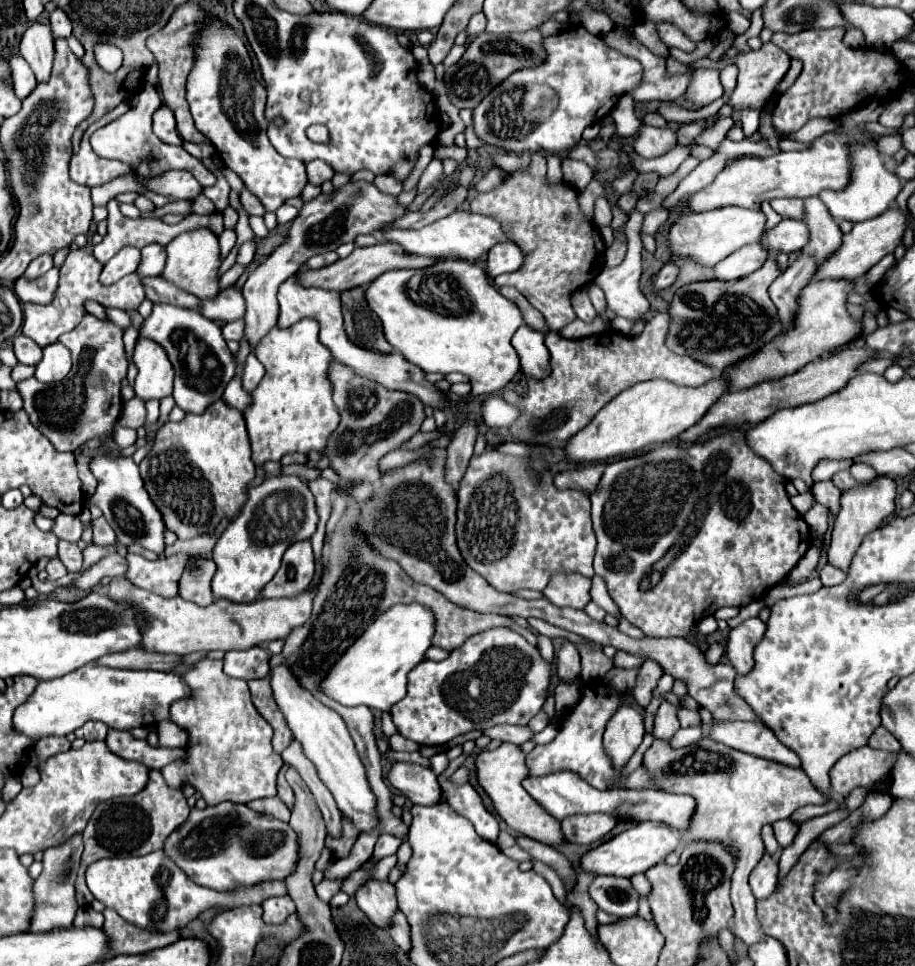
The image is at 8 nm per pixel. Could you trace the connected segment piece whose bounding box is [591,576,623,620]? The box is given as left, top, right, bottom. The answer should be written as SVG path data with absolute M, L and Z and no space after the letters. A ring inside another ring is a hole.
M593 576L591 598L593 598L593 602L595 602L599 608L603 608L607 614L615 616L617 620L621 620L621 618L623 618L623 616L621 616L621 610L615 606L615 602L611 600L611 596L609 596L609 592L607 592L603 578L599 578L599 576Z

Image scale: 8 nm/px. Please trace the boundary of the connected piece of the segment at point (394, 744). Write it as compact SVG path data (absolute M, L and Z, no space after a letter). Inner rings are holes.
M393 734L389 738L389 744L391 744L391 750L395 750L395 752L417 752L419 750L419 746L415 742L403 738L401 734Z

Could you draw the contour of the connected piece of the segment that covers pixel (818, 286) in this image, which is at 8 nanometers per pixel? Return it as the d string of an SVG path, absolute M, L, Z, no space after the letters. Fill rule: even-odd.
M847 280L811 282L807 290L799 294L799 314L795 314L795 330L791 330L791 334L781 332L779 338L763 346L759 354L751 354L751 358L743 358L743 362L739 362L735 370L727 370L725 378L729 382L729 392L745 390L747 386L755 386L765 380L777 380L781 376L793 374L807 362L823 356L825 352L831 352L855 340L855 334L861 330L861 324L851 320L845 310L849 292L853 292L853 282Z

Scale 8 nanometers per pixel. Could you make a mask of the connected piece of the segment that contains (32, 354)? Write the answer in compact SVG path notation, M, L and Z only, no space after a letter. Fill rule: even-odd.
M17 334L13 338L13 352L15 352L17 360L27 366L35 366L41 360L41 348L23 334Z

